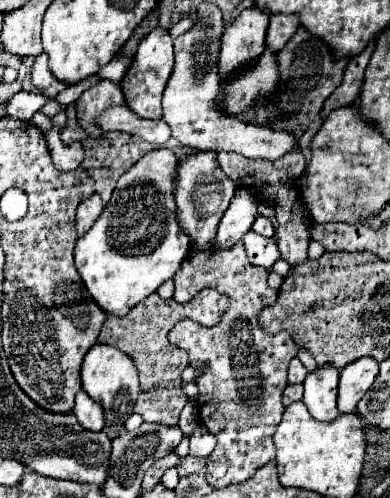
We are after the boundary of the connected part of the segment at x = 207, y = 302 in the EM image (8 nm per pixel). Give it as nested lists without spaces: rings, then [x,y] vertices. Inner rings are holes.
[[[201,290],[197,296],[207,296],[201,300],[191,300],[183,306],[175,302],[175,298],[163,300],[159,294],[149,294],[139,306],[133,306],[127,316],[117,318],[113,314],[107,314],[107,320],[99,332],[101,344],[111,344],[125,354],[129,354],[137,368],[139,368],[139,382],[141,392],[135,402],[135,412],[143,416],[145,422],[161,422],[167,426],[175,426],[179,420],[179,412],[187,402],[187,396],[183,392],[183,380],[181,372],[187,366],[187,352],[179,350],[169,344],[167,334],[169,330],[185,318],[191,320],[217,320],[227,310],[227,296],[219,294],[217,290]]]

